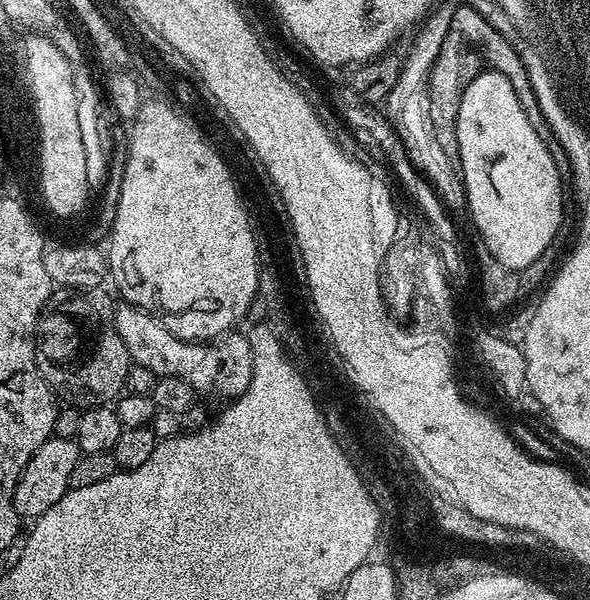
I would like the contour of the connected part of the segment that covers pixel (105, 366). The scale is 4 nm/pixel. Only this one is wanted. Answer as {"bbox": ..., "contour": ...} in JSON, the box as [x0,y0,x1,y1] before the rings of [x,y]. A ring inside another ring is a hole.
{"bbox":[36,290,130,408],"contour":[[[56,290],[48,297],[36,322],[36,365],[42,378],[61,401],[71,407],[98,408],[113,403],[125,391],[130,361],[128,351],[112,325],[114,308],[99,304],[80,290]],[[60,324],[92,324],[68,336],[60,353]]]}

